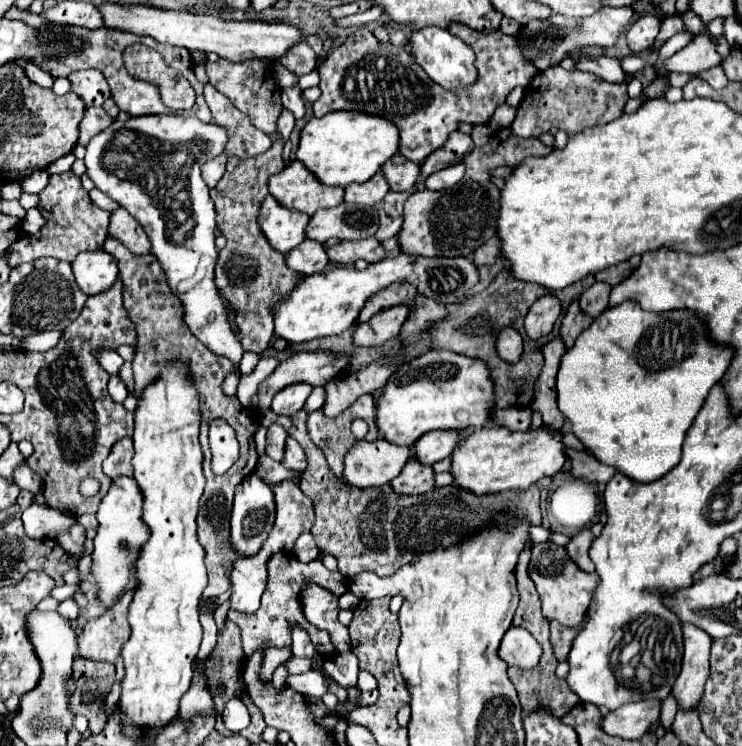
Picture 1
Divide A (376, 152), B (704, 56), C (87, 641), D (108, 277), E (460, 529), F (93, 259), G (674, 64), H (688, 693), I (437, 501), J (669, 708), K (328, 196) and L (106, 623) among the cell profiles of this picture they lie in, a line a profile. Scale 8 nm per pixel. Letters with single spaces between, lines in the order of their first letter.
A
B G
C L
D F
E I
H
J
K

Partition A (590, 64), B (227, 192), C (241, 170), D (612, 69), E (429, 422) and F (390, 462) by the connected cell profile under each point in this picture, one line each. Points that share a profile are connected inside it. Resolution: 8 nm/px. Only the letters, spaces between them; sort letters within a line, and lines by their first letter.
A D
B C
E
F

